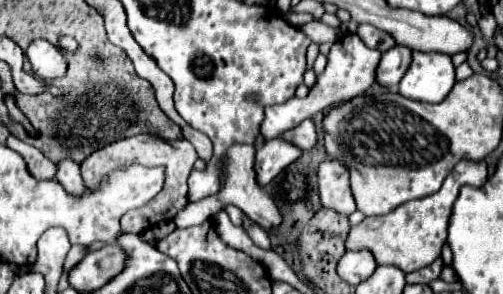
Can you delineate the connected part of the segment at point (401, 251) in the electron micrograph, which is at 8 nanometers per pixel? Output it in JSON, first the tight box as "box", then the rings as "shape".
{"box":[345,162,487,272],"shape":[[[459,162],[453,172],[445,178],[439,192],[409,200],[399,208],[391,210],[387,216],[369,216],[361,224],[349,230],[345,250],[369,250],[377,264],[399,266],[405,272],[415,272],[431,264],[439,254],[441,246],[447,240],[447,222],[451,218],[453,204],[459,196],[459,190],[469,184],[473,188],[481,188],[487,182],[487,166],[485,162]]]}

